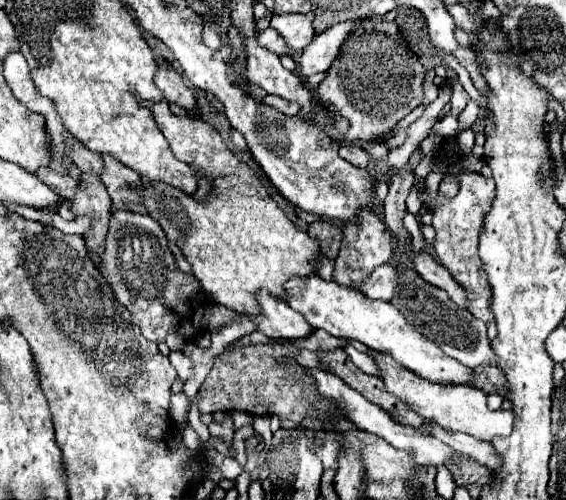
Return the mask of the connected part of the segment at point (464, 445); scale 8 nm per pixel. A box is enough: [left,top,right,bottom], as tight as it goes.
[432,425,502,471]

